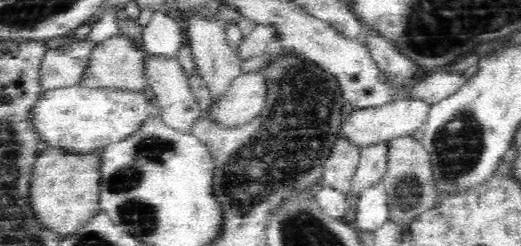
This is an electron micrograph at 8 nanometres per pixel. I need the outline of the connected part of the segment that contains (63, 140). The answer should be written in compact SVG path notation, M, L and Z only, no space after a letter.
M75 86L47 90L42 92L37 106L31 112L31 119L35 123L35 129L39 133L40 139L45 139L47 145L65 147L65 151L75 151L75 153L88 153L93 149L103 148L112 142L119 142L129 138L136 133L145 120L149 118L161 117L161 105L159 97L149 96L145 91L124 88L99 88Z

